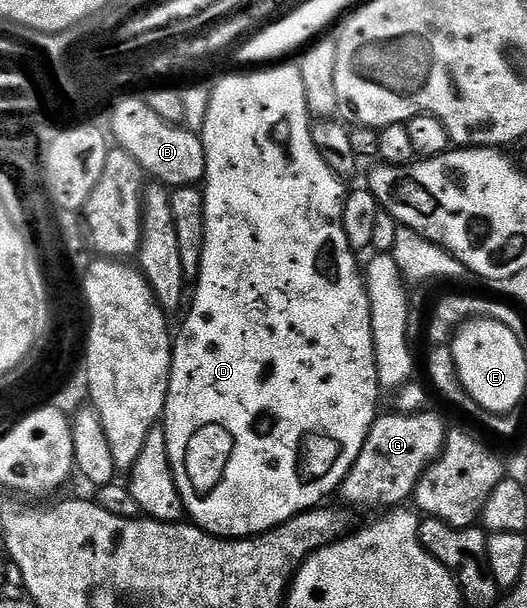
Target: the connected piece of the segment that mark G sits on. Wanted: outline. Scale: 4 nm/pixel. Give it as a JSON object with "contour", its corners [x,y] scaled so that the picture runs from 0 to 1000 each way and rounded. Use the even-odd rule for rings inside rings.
{"contour":[[[822,674],[787,681],[727,679],[713,688],[670,771],[651,788],[647,816],[655,826],[674,834],[750,837],[786,816],[789,798],[848,729],[852,697]]]}

